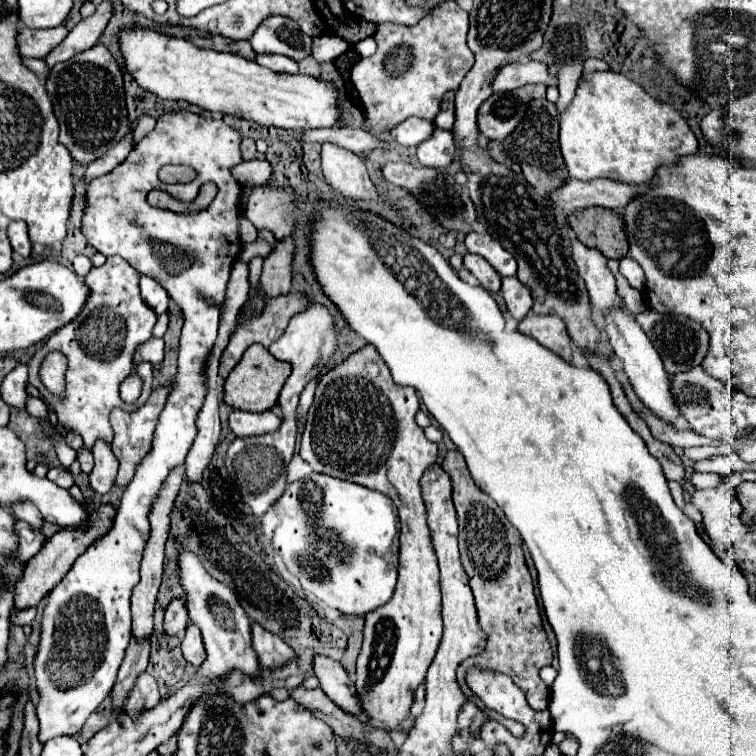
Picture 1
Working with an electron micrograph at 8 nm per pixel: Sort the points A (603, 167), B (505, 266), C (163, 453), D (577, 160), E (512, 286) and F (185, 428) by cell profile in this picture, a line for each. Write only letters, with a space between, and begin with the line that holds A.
A D
B
C F
E

